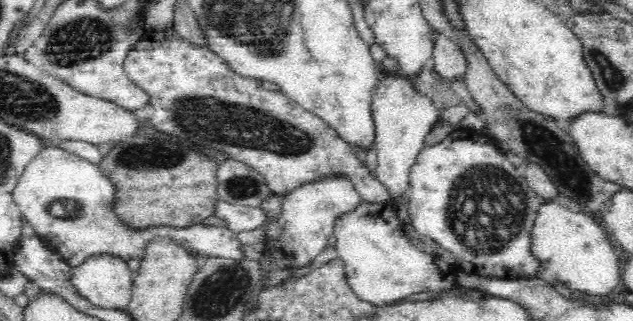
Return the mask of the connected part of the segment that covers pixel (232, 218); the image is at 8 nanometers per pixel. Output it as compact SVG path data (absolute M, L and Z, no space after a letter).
M224 201L216 202L213 214L223 218L225 226L234 233L260 228L267 217L260 206L242 206Z

